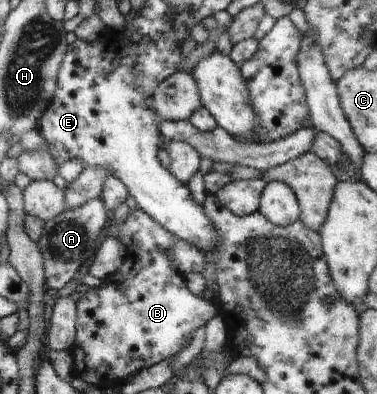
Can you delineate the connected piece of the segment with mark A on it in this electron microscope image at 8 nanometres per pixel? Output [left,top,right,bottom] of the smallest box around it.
[38,198,109,291]

